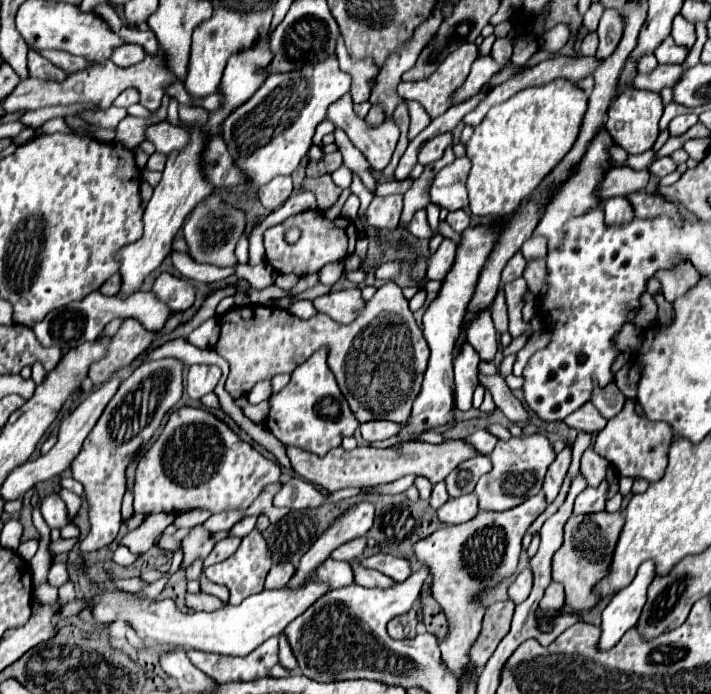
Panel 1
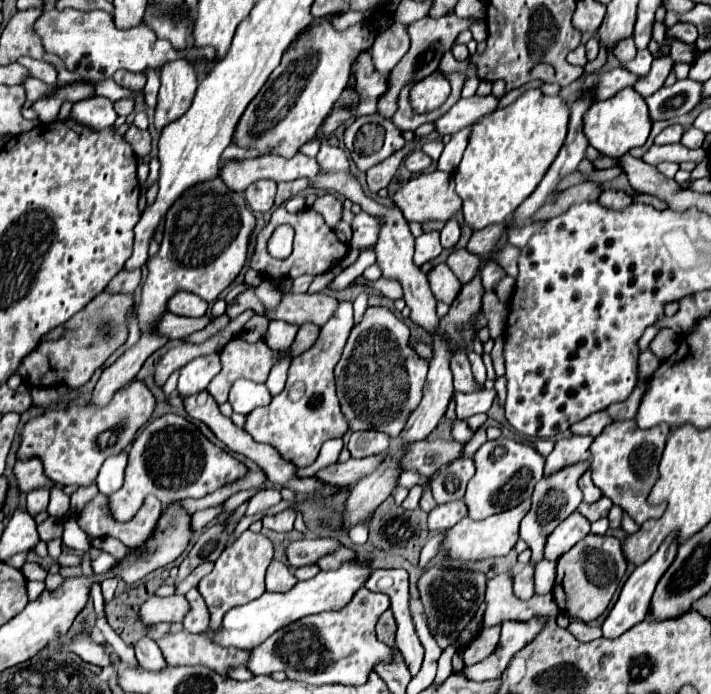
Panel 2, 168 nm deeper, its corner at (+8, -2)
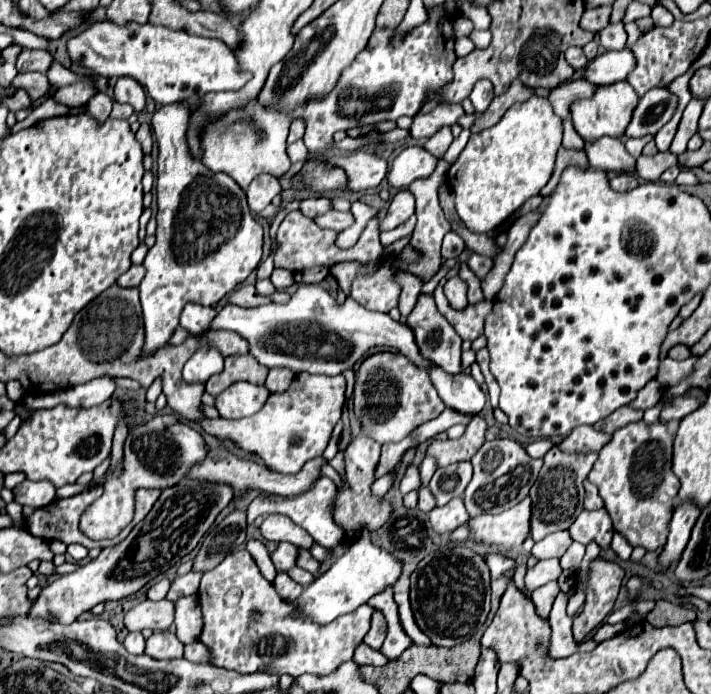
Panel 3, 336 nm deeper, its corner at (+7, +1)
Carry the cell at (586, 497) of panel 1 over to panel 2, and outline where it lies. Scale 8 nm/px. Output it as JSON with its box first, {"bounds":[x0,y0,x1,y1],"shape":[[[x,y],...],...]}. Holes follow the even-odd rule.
{"bounds":[545,511,591,561],"shape":[[[573,511],[567,521],[559,523],[557,529],[549,535],[545,545],[545,559],[557,561],[561,553],[565,553],[571,545],[575,545],[575,541],[581,541],[589,533],[589,525],[591,523],[579,511]]]}

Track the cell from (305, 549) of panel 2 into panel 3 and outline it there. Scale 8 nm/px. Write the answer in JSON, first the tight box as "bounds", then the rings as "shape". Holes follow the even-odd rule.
{"bounds":[270,542,298,572],"shape":[[[280,542],[278,548],[270,554],[270,560],[274,562],[276,570],[286,572],[296,564],[296,554],[298,554],[296,546],[292,546],[290,542]]]}

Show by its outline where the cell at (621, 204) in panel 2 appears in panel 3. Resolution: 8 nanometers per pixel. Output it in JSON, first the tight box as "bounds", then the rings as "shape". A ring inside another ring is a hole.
{"bounds":[610,174,640,192],"shape":[[[618,174],[618,176],[614,176],[612,180],[610,180],[610,186],[614,188],[614,190],[620,190],[620,192],[628,192],[628,190],[632,190],[632,188],[636,188],[640,184],[640,180],[636,178],[636,176],[632,176],[632,174]]]}

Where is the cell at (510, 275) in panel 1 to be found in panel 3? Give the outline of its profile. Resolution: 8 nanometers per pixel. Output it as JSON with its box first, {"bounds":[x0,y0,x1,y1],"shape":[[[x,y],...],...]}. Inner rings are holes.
{"bounds":[466,254,492,278],"shape":[[[472,254],[472,256],[466,260],[466,266],[468,266],[478,278],[484,278],[484,274],[488,274],[488,270],[492,268],[492,258],[480,256],[480,254]]]}

